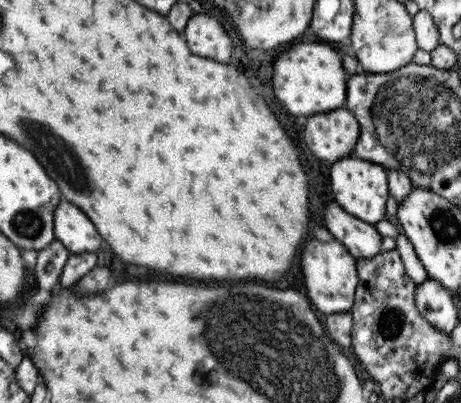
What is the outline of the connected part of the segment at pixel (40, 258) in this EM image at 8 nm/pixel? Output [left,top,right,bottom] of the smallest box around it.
[33,240,69,291]

